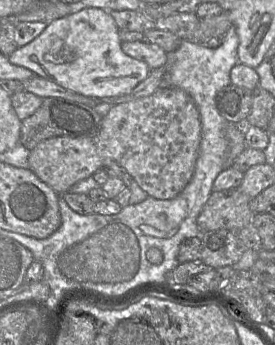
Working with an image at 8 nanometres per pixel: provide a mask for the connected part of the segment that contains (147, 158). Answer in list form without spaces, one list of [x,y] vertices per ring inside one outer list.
[[[176,87],[159,88],[152,95],[113,105],[102,117],[101,129],[95,137],[54,137],[30,150],[28,168],[58,195],[63,195],[78,181],[102,168],[105,159],[117,162],[144,190],[156,199],[176,197],[191,180],[202,139],[201,121],[193,99]]]

